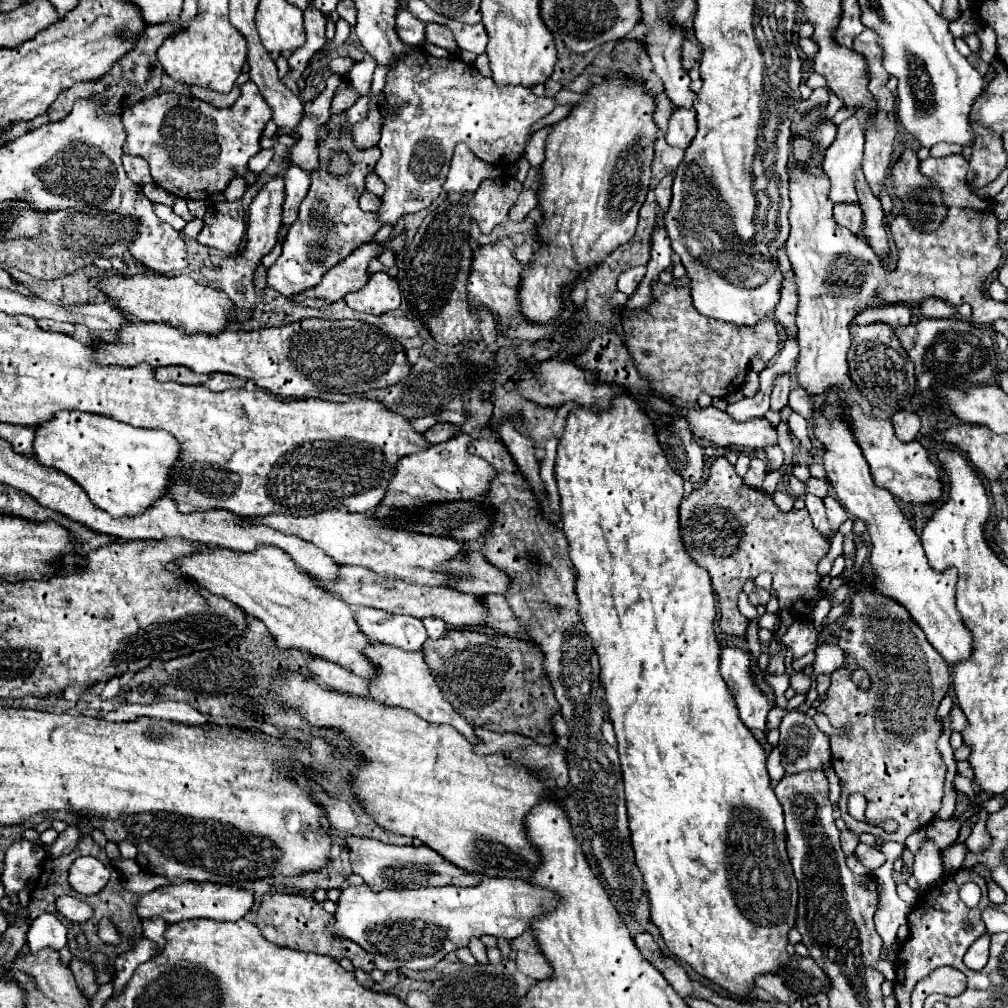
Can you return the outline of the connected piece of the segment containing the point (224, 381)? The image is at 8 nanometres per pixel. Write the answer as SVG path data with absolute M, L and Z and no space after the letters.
M214 374L206 388L212 390L212 392L224 392L224 390L230 390L230 388L244 388L246 380L244 378L236 378L232 374Z

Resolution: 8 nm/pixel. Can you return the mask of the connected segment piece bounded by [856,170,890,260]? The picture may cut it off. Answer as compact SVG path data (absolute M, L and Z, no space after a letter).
M862 170L856 172L856 192L858 192L860 208L864 212L862 236L866 238L870 248L878 254L878 258L888 260L888 256L890 256L890 240L888 240L886 226L884 226L884 212L882 212L880 200L868 188L868 182L866 182L864 174L862 174Z

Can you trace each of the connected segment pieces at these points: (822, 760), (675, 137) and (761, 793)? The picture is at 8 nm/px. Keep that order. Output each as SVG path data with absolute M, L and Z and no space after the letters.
M790 710L780 724L782 766L786 774L820 770L830 762L828 736L818 730L814 720L798 710Z
M676 108L668 120L666 130L666 142L670 146L678 146L686 150L696 134L696 116L694 110L688 108Z
M620 394L612 400L612 406L608 410L574 408L568 414L568 422L558 444L556 482L562 506L562 532L568 538L570 558L576 568L576 594L580 600L578 614L588 636L592 638L592 646L600 660L600 682L606 692L608 716L618 740L618 754L620 754L620 766L626 788L630 836L636 854L636 864L644 876L646 892L650 896L652 922L662 932L664 942L672 954L688 962L690 968L694 968L704 978L720 984L732 994L746 998L758 974L774 974L790 958L786 952L788 944L786 934L796 920L798 890L786 854L786 830L784 830L782 806L770 786L770 778L766 772L764 746L740 720L736 704L732 702L732 694L718 670L720 646L714 632L716 600L714 600L710 574L690 558L680 538L678 506L684 498L682 478L674 474L674 470L668 466L668 460L664 458L664 452L656 438L654 424L648 418L648 414L640 408L640 404L632 396Z

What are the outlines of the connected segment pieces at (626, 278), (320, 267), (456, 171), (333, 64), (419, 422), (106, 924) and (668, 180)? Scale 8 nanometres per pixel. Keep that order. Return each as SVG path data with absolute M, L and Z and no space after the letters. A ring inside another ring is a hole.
M638 266L638 268L626 270L626 272L620 274L620 278L618 278L618 290L624 292L626 296L632 296L634 290L638 288L640 280L644 278L644 274L646 274L646 266Z
M344 112L335 114L330 118L330 132L319 143L320 170L312 174L312 184L306 194L306 198L300 204L300 212L292 228L288 230L288 236L282 246L282 254L276 260L276 264L268 270L268 286L278 290L284 296L294 296L306 288L316 286L322 276L336 266L340 260L350 256L358 246L372 240L372 236L380 230L380 222L376 222L376 216L372 212L362 212L358 208L358 198L364 192L364 178L368 172L374 170L374 164L378 162L378 148L370 150L354 150L352 146L351 126L345 126L346 115ZM339 150L348 154L352 162L352 170L346 176L334 176L328 171L332 152ZM312 242L318 242L328 250L328 258L324 264L310 264L306 258L306 252Z
M458 144L454 150L448 178L444 182L444 192L458 192L458 194L474 192L482 180L496 178L500 174L502 174L500 166L482 162L468 150L468 146Z
M339 57L331 60L326 65L326 70L328 70L332 75L342 76L352 68L354 63L355 61L350 57Z
M432 414L430 416L417 418L412 420L412 427L417 432L425 432L430 426L433 426L434 424L438 423L438 414Z
M100 920L100 924L98 924L98 936L106 942L106 944L118 944L118 940L120 940L120 934L118 934L118 930L114 928L114 924L110 922L110 920Z
M668 174L666 178L662 178L662 180L658 182L656 190L654 190L654 192L656 192L656 200L658 200L658 204L660 204L662 210L666 210L666 208L670 206L670 198L672 198L670 188L672 188L672 174Z

